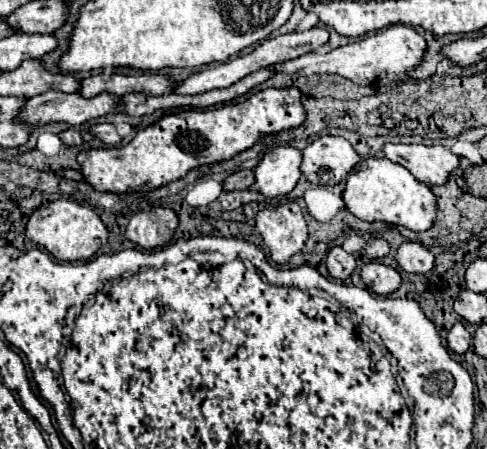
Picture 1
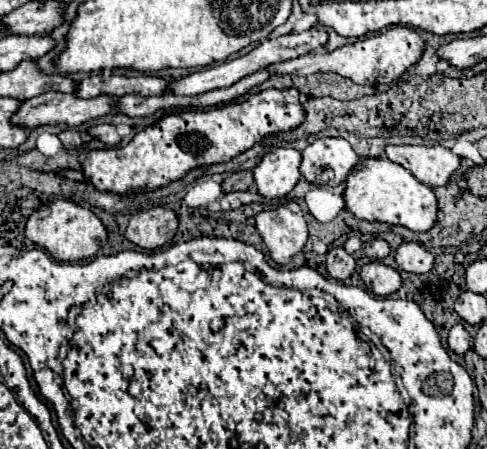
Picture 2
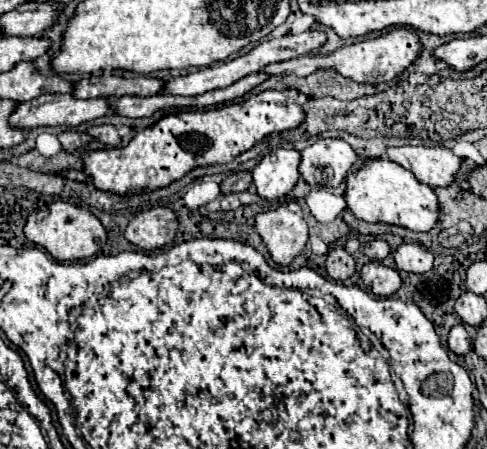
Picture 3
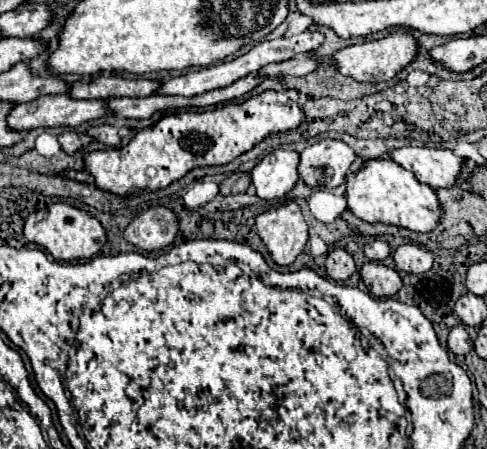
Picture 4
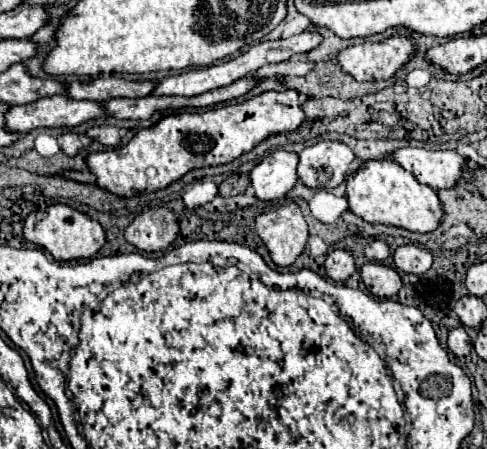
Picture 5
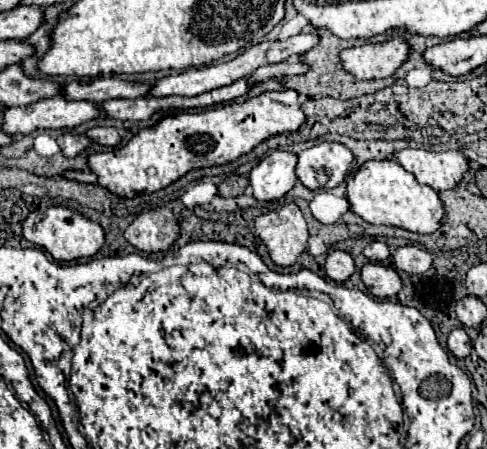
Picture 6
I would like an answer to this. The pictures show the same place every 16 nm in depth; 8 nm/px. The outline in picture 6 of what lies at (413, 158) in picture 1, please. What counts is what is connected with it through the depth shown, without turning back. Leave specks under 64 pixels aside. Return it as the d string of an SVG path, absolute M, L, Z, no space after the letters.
M406 148L400 150L396 158L408 172L416 176L420 184L428 184L436 192L456 188L462 176L470 170L468 158L458 150L428 152L420 148Z

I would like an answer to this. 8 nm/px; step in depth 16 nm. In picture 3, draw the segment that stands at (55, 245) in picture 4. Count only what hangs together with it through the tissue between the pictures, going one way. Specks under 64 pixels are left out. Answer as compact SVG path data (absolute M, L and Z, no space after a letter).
M62 200L32 212L26 220L24 236L30 242L46 248L54 256L54 260L60 260L60 262L92 258L106 244L106 230L100 224L100 220L94 214L90 214L88 210L62 202Z

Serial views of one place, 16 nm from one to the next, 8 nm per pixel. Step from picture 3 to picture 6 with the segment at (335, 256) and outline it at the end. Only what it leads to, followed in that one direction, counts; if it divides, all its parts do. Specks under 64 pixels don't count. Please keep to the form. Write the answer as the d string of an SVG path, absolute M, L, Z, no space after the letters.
M332 250L328 254L328 258L326 258L324 268L326 268L326 276L330 280L338 282L338 284L346 282L354 274L354 270L356 270L352 256L348 252L344 252L344 250Z

